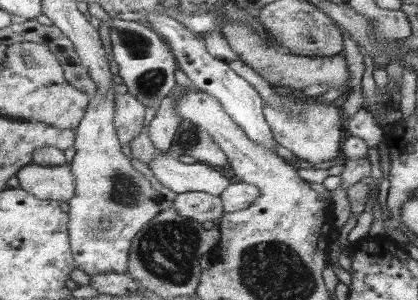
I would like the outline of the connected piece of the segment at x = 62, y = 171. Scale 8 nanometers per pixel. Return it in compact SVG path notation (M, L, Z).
M70 164L24 166L17 174L19 186L41 200L71 200L76 195L76 176Z

